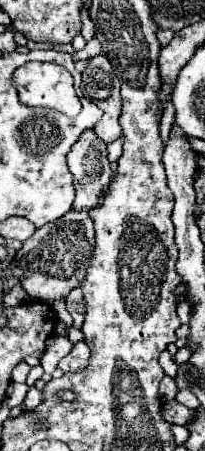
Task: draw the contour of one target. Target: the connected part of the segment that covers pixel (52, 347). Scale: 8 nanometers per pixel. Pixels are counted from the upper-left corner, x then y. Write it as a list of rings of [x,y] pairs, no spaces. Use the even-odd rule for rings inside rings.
[[[52,335],[52,337],[48,337],[48,343],[46,343],[46,353],[44,353],[44,357],[40,359],[40,365],[44,367],[44,371],[46,373],[54,373],[56,371],[56,367],[58,367],[58,361],[68,353],[68,351],[72,351],[72,343],[70,343],[70,339],[66,337],[66,335]]]

